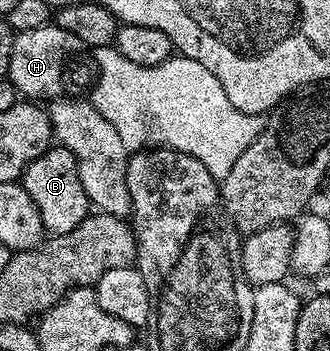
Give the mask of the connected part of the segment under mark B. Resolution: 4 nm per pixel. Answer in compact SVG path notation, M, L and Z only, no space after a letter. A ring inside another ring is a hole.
M54 144L45 154L36 156L32 164L22 171L21 184L32 198L42 221L43 231L51 235L72 232L91 213L92 207L84 192L84 184L80 184L80 172L74 154L68 148Z

